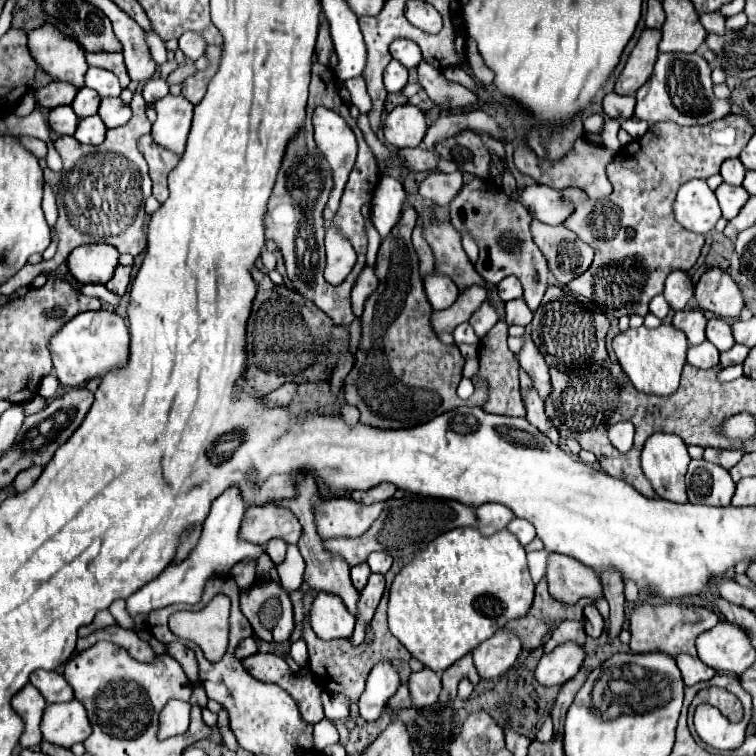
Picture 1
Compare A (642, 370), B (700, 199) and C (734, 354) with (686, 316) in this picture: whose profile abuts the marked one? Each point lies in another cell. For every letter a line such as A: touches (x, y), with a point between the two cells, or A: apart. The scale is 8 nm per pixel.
A: touches (681, 331)
B: apart
C: apart

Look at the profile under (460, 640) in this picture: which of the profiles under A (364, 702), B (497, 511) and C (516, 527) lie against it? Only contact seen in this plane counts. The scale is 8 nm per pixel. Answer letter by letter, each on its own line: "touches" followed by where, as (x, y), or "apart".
A: apart
B: touches (487, 535)
C: touches (515, 536)

